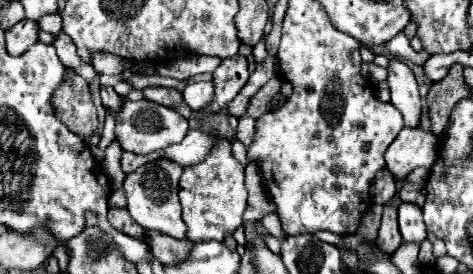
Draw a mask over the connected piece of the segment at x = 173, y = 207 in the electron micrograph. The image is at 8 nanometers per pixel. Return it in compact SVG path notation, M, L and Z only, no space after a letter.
M150 161L148 165L142 165L140 169L132 171L132 175L126 175L124 179L124 193L128 199L128 211L132 219L150 229L160 231L164 235L184 239L186 237L186 225L180 217L180 201L178 201L178 181L182 175L182 165L172 165L172 161Z

